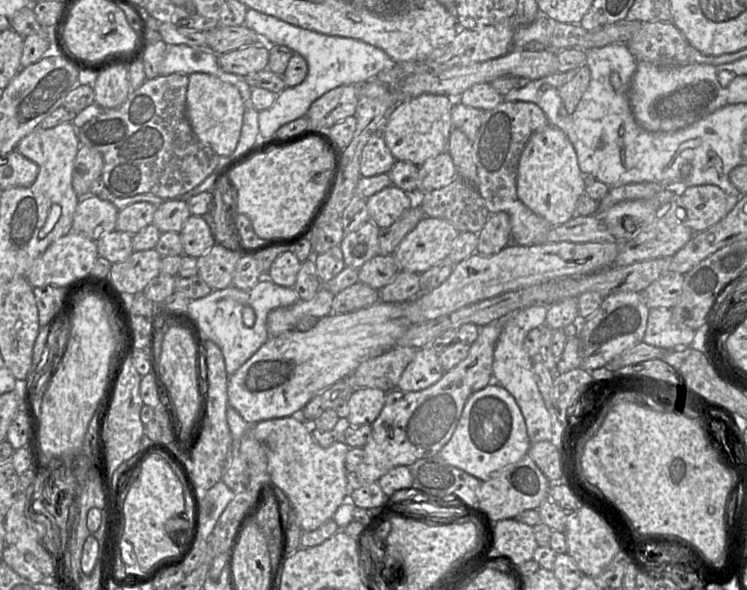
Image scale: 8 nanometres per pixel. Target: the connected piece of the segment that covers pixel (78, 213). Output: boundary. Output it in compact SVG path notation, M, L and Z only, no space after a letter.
M97 195L80 199L73 216L72 231L97 241L104 234L115 230L118 209Z

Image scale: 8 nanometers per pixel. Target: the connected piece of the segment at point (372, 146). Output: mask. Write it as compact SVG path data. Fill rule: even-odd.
M372 135L361 154L361 177L389 173L395 161L396 159L387 147L383 135Z

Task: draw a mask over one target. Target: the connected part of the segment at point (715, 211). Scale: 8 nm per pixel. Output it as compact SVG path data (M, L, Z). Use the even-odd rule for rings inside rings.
M706 184L681 189L685 226L694 233L722 220L731 210L731 198L718 186Z

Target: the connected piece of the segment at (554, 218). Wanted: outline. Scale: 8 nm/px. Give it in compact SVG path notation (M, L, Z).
M548 124L530 136L520 155L516 188L520 201L535 214L546 219L552 227L569 221L576 214L577 201L585 193L586 186L578 165L576 151L565 132Z

